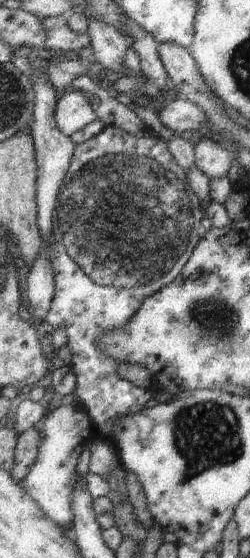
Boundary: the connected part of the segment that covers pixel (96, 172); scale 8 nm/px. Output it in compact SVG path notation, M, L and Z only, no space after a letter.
M105 125L101 132L91 139L77 144L75 148L72 162L68 171L68 177L65 179L64 184L60 187L58 195L57 210L55 211L55 218L53 224L53 241L54 246L47 248L48 258L52 264L54 271L54 282L56 285L55 295L48 313L42 316L45 321L53 327L53 329L64 329L68 335L68 343L72 349L72 365L71 370L77 379L75 385L75 393L79 398L79 404L83 409L90 414L90 418L94 422L94 427L97 433L103 438L110 438L114 430L114 423L127 414L134 414L141 412L147 401L151 399L151 393L146 388L138 388L121 379L117 375L117 360L108 356L99 347L97 341L99 336L105 336L107 332L119 328L125 328L127 324L133 320L137 315L137 311L142 307L142 303L157 293L160 289L165 288L170 283L173 283L182 273L183 268L186 267L188 261L194 253L194 249L198 247L198 243L207 235L207 208L203 209L203 201L200 201L198 193L191 187L190 173L188 169L180 166L174 155L171 153L168 143L163 138L155 136L137 136L121 129L120 127Z

